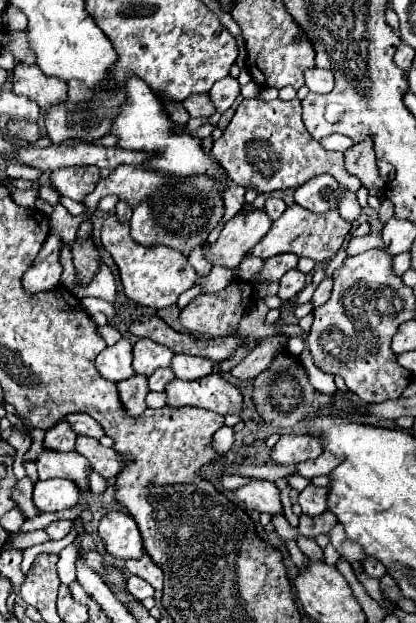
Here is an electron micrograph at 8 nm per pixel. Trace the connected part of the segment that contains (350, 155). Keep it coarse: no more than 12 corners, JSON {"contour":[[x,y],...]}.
{"contour":[[370,140],[344,154],[348,174],[372,196],[384,194]]}

